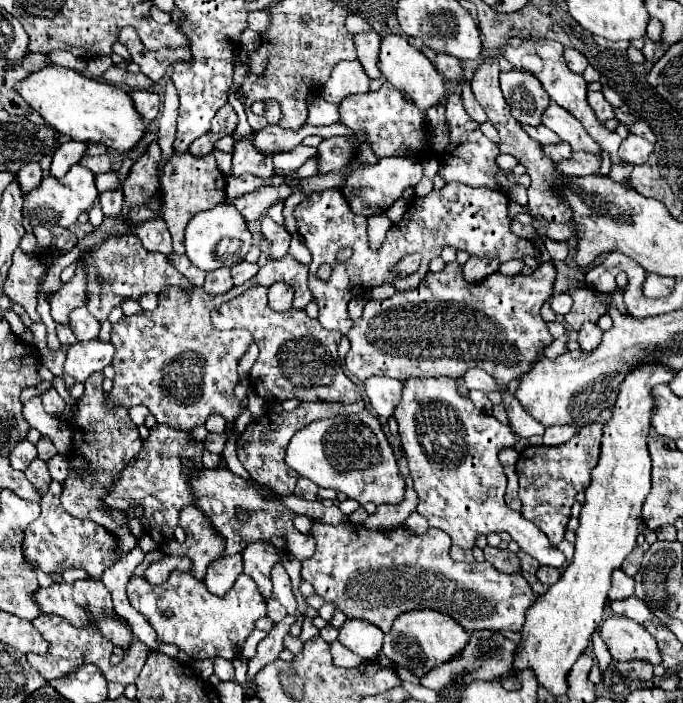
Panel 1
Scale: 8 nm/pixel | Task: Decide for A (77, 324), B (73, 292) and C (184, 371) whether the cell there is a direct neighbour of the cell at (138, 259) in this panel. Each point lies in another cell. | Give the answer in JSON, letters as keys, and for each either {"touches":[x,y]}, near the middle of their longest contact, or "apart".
{"A":{"touches":[92,314]},"B":{"touches":[86,279]},"C":{"touches":[178,287]}}

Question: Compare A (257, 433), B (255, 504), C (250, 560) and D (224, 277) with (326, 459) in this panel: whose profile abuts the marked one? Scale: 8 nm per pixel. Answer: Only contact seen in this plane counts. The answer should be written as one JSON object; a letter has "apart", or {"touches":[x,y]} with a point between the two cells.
{"A":{"touches":[306,426]},"B":"apart","C":"apart","D":"apart"}

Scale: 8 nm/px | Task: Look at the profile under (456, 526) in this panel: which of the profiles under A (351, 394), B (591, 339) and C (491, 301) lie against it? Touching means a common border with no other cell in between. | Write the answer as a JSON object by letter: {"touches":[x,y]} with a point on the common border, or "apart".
{"A":"apart","B":"apart","C":{"touches":[429,377]}}

